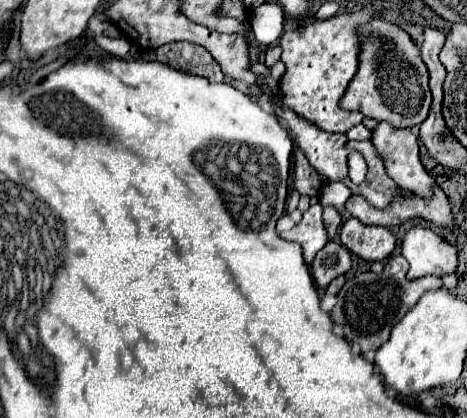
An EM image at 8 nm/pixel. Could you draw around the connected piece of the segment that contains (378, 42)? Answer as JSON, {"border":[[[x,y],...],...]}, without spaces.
{"border":[[[374,19],[364,25],[362,35],[364,43],[360,53],[360,69],[350,81],[340,107],[346,111],[358,111],[376,121],[388,121],[400,129],[420,125],[424,117],[428,117],[432,103],[428,87],[430,75],[420,59],[420,49],[412,43],[406,31],[382,19]]]}

